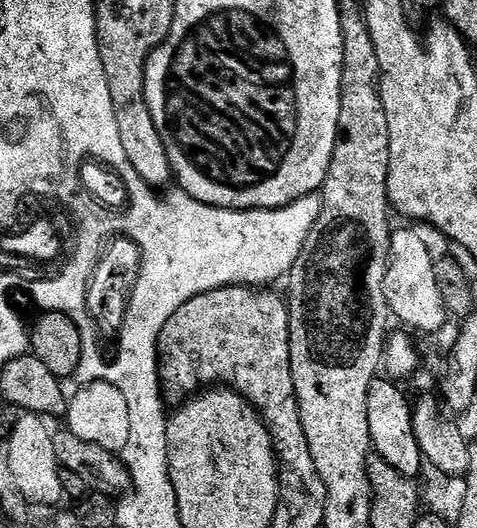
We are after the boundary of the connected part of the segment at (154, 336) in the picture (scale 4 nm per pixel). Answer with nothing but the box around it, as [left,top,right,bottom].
[60,191,320,464]

